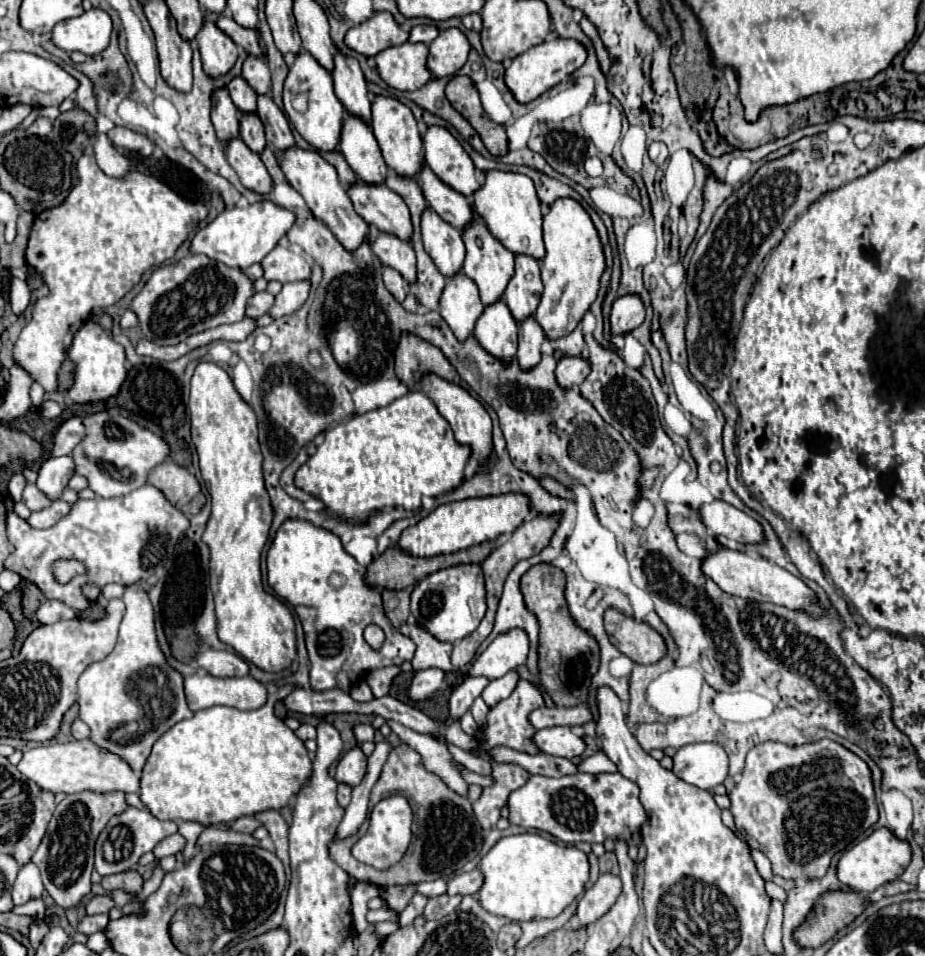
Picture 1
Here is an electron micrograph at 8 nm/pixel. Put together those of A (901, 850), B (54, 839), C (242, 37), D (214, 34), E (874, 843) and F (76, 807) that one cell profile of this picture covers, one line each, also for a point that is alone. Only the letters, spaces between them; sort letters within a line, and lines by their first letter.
A E
B F
C
D

